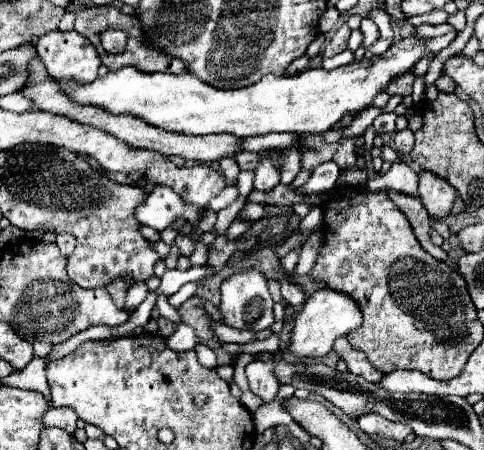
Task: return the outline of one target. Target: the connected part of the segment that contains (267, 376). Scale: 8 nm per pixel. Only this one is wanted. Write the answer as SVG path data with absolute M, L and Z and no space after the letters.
M247 364L245 372L251 392L263 400L263 406L271 404L279 390L279 382L273 374L273 364Z

